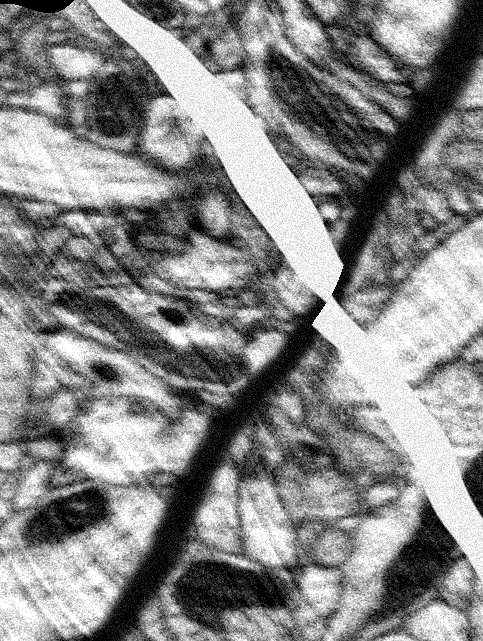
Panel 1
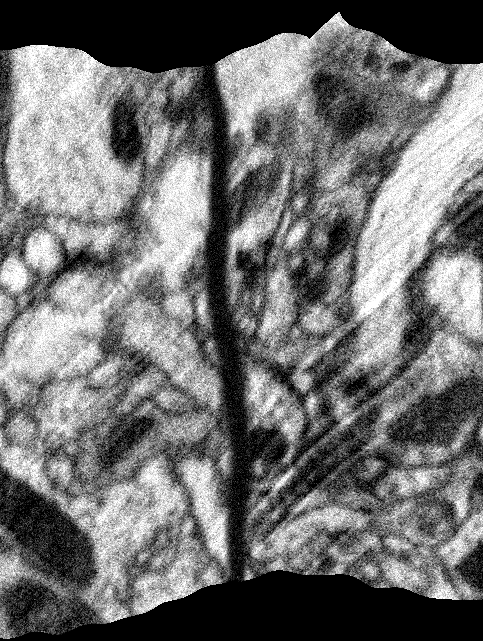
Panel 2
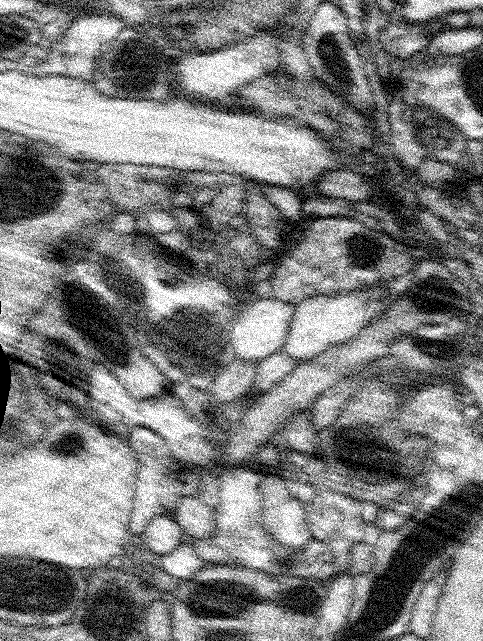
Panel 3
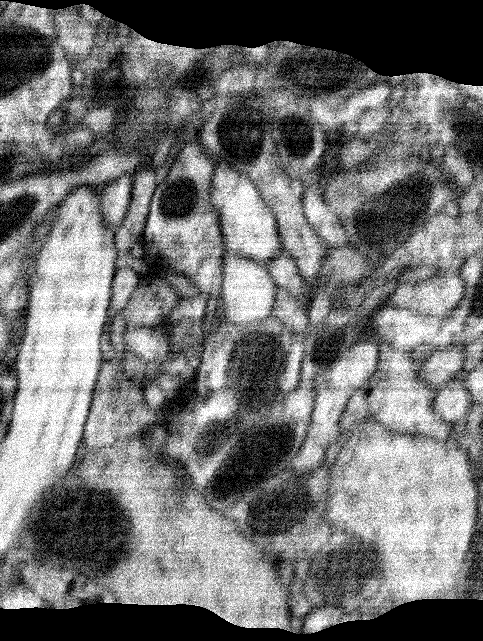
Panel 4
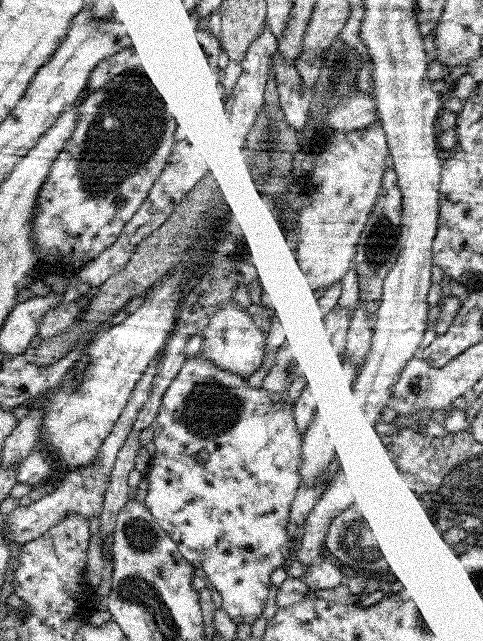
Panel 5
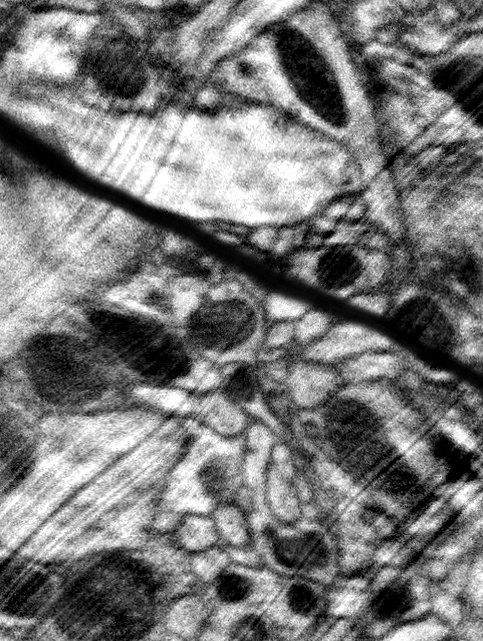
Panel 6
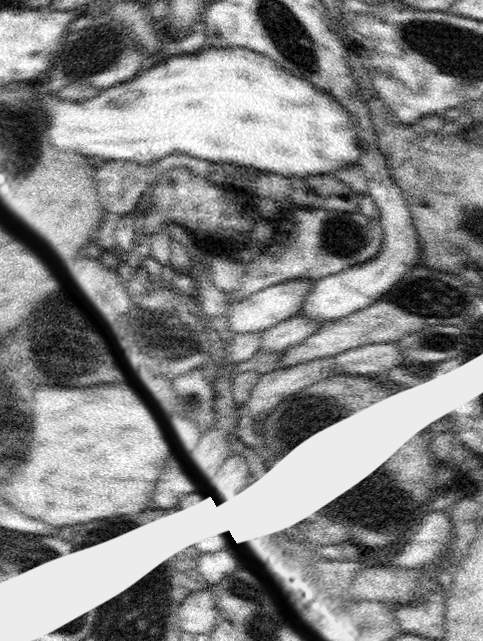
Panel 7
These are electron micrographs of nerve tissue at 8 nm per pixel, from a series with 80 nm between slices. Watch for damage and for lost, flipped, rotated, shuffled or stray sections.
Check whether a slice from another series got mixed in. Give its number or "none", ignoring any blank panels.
5

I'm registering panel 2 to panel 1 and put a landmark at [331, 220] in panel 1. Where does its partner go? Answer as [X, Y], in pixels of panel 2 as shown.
[288, 387]

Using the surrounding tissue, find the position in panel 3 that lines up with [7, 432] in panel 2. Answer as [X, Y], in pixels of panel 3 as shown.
[354, 570]

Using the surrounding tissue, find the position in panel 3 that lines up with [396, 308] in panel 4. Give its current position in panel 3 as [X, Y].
[262, 478]

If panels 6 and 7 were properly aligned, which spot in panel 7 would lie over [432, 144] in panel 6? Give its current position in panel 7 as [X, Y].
[420, 118]

